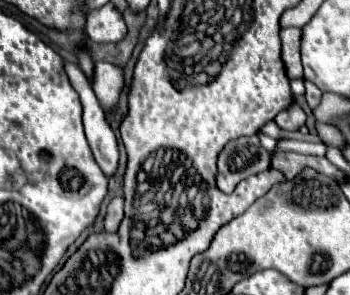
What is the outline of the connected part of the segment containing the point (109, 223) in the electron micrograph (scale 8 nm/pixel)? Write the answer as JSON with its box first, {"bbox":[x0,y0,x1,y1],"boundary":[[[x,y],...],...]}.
{"bbox":[106,198,124,234],"boundary":[[[114,198],[112,202],[110,202],[110,206],[108,206],[108,214],[106,214],[106,230],[110,232],[110,234],[114,234],[114,232],[118,232],[118,226],[120,226],[120,222],[122,222],[122,204],[124,204],[124,200],[122,198]]]}

